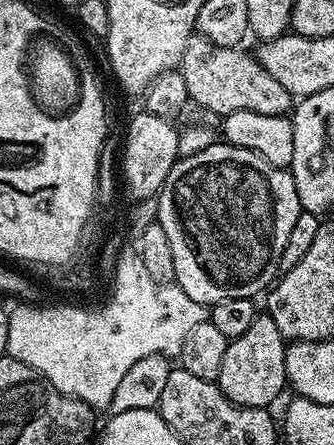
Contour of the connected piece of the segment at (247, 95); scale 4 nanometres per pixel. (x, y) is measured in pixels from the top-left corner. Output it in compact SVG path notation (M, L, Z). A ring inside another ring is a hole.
M194 36L189 39L187 48L183 52L179 73L183 76L183 80L187 80L187 92L189 93L190 99L192 99L194 103L198 102L198 104L201 105L200 109L202 111L209 111L220 116L230 114L231 112L263 112L263 116L279 116L280 114L288 115L295 106L294 95L289 94L287 88L283 88L283 84L279 84L279 80L275 80L275 76L271 76L271 72L269 72L250 51L248 54L245 48L223 48L222 46L216 46L211 40L207 40L200 36Z

